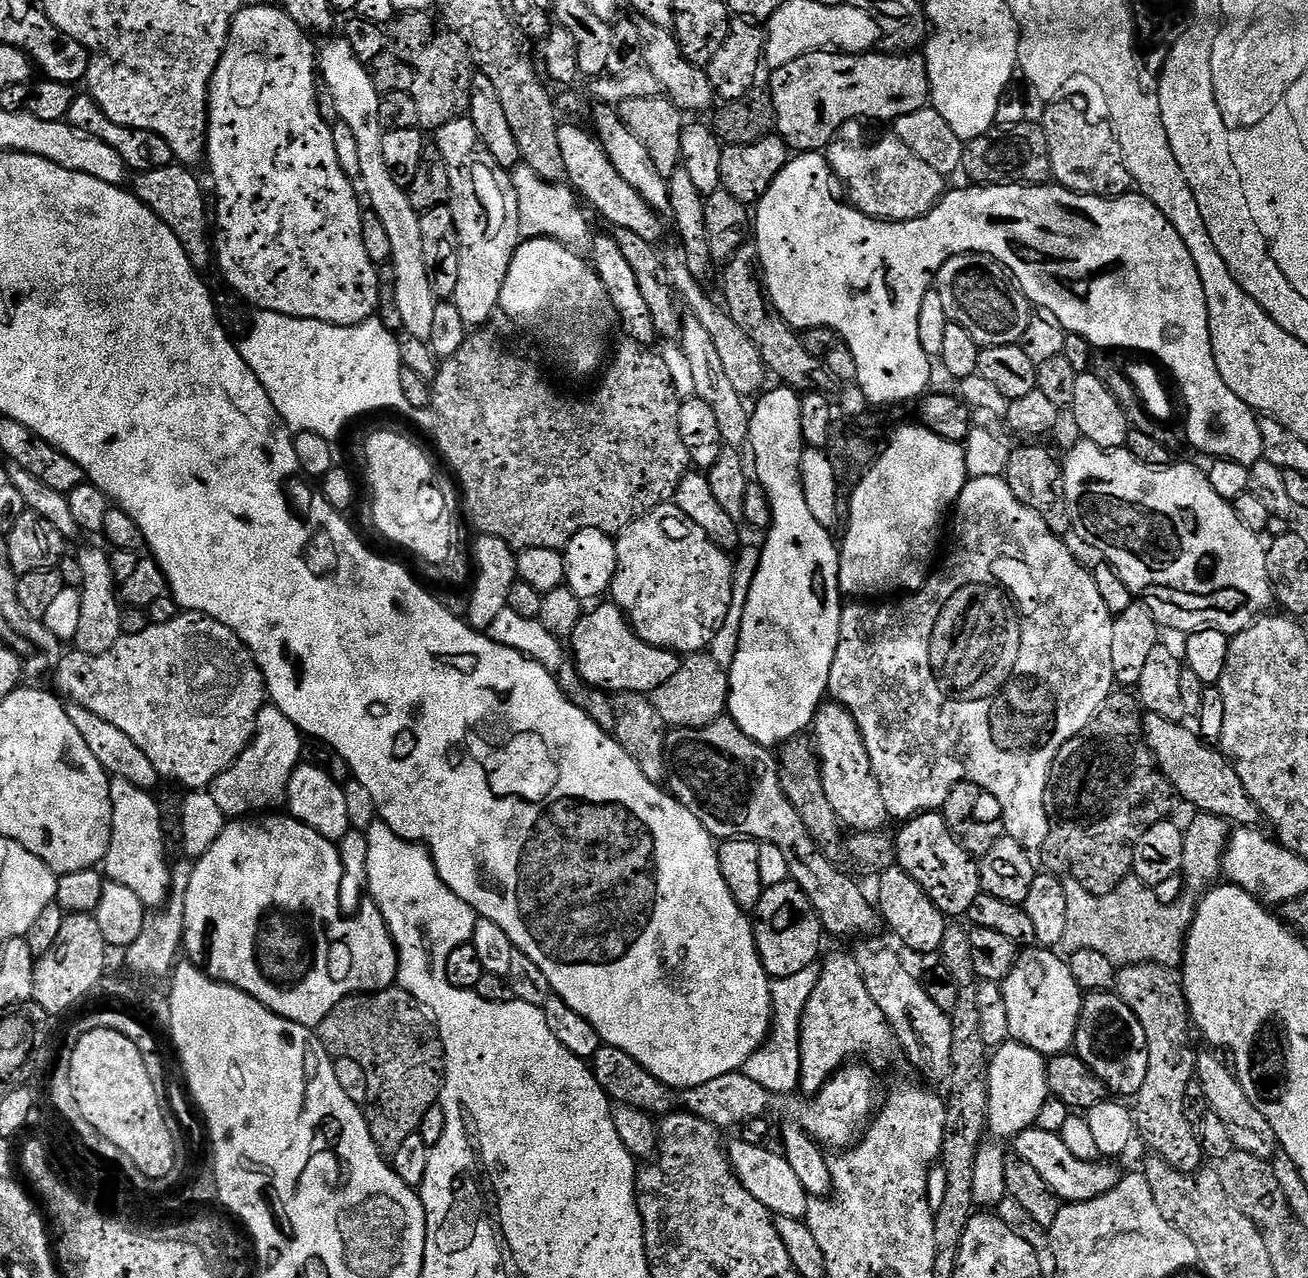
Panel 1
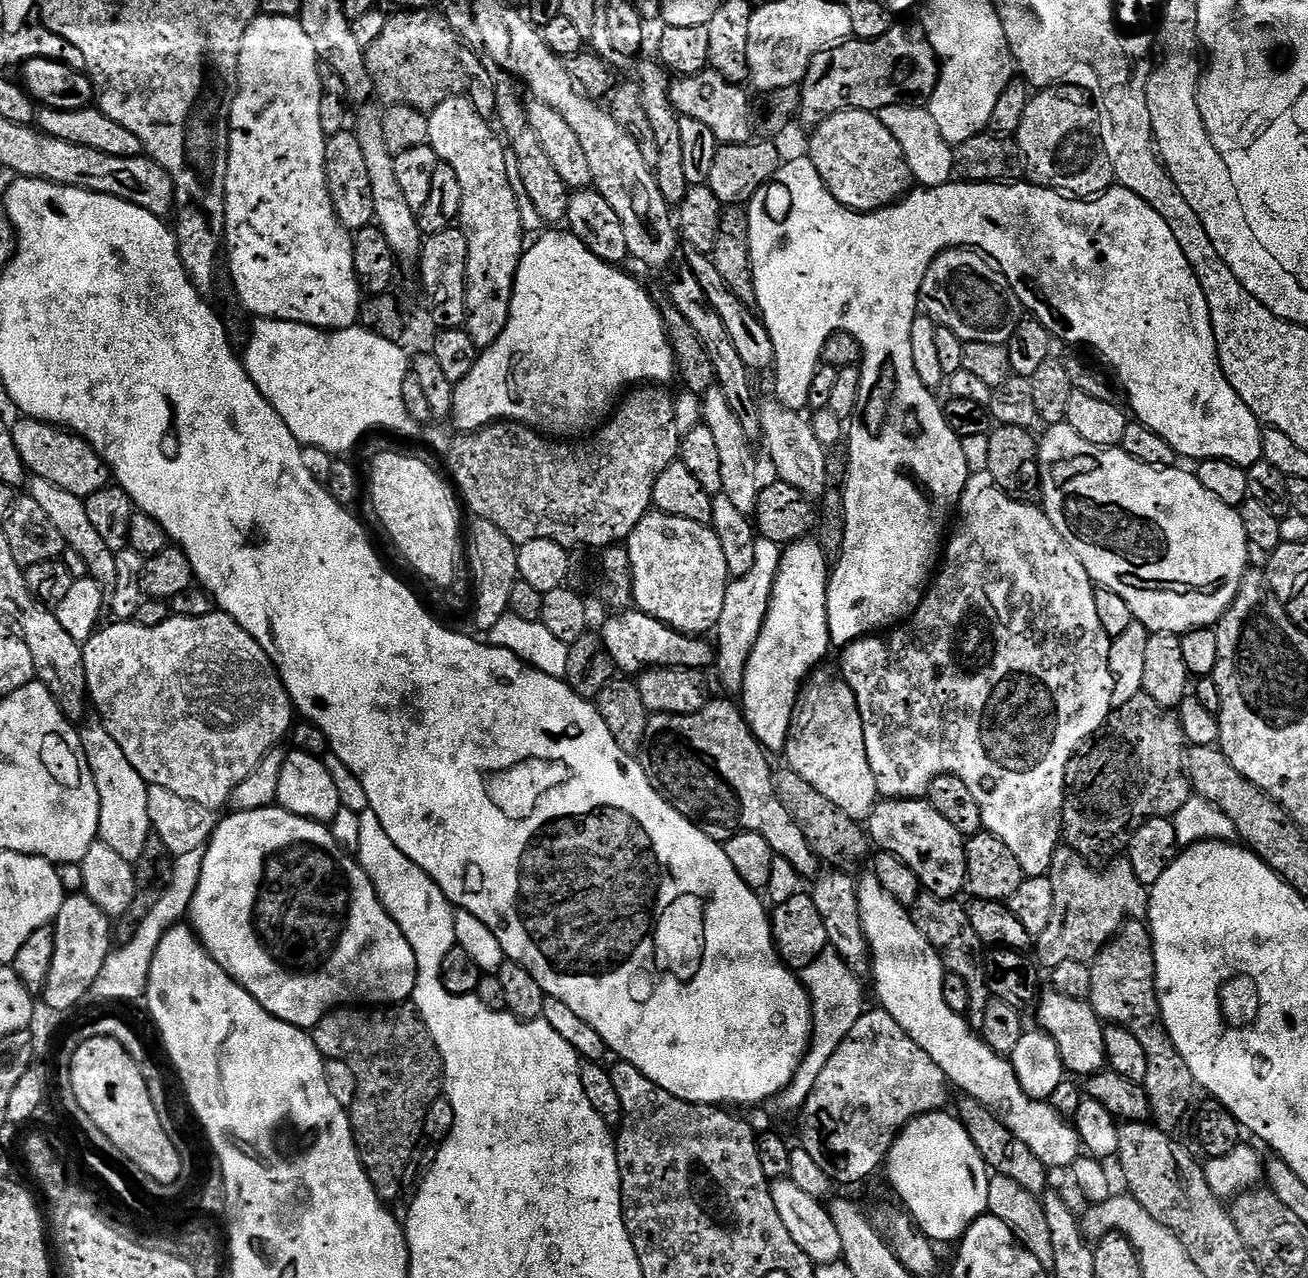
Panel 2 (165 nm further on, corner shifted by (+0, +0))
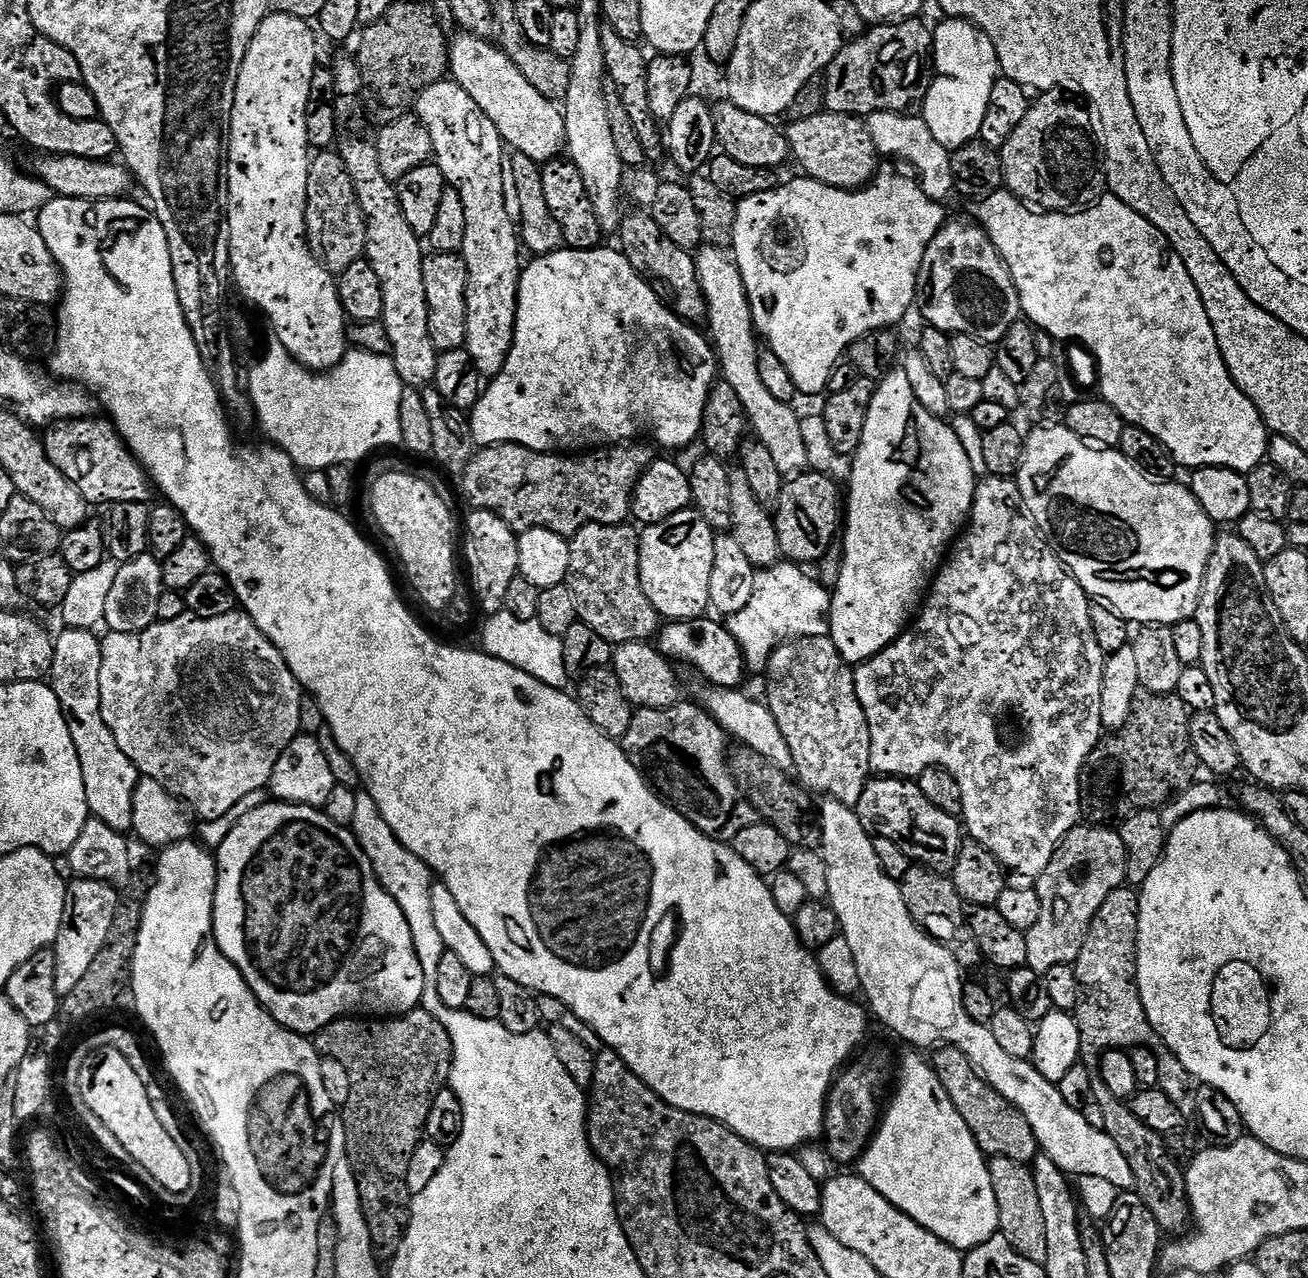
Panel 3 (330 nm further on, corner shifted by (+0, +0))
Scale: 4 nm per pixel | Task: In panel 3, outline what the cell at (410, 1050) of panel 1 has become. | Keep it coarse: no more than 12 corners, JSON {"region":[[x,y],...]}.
{"region":[[421,1006],[315,1033],[377,1257],[412,1216],[407,1167],[452,1078]]}

